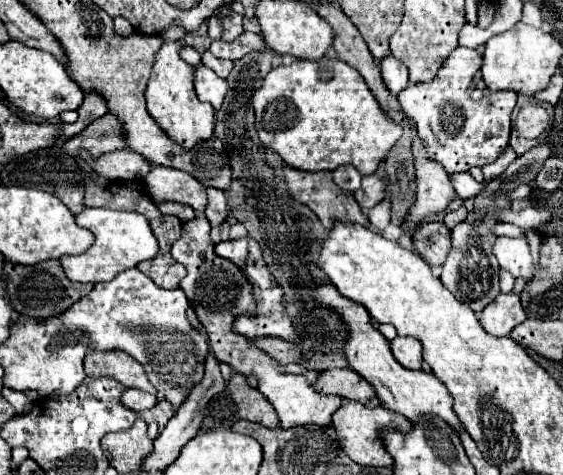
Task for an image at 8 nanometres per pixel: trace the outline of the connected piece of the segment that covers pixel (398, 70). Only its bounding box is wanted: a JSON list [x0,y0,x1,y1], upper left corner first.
[379,55,409,95]

